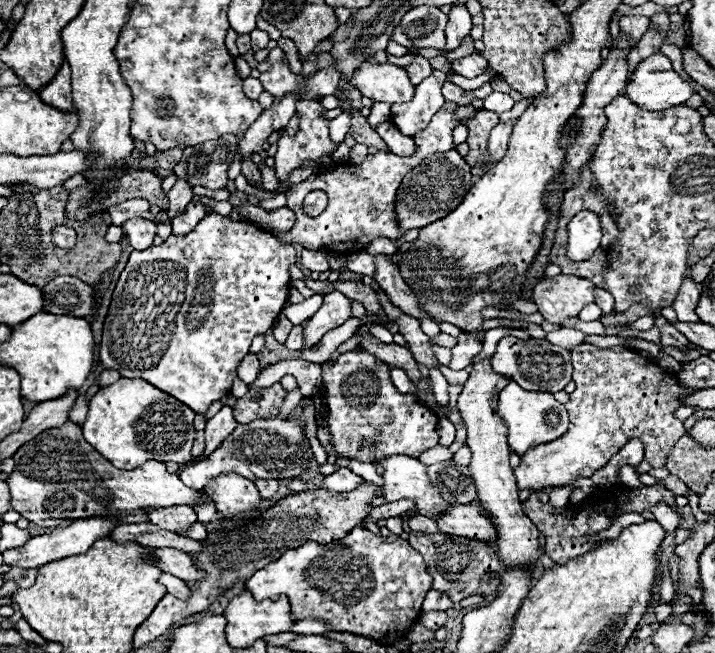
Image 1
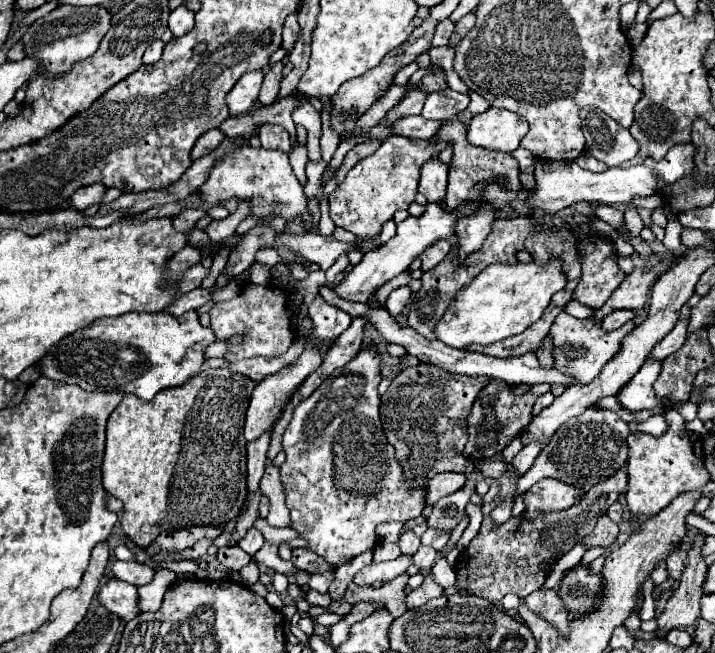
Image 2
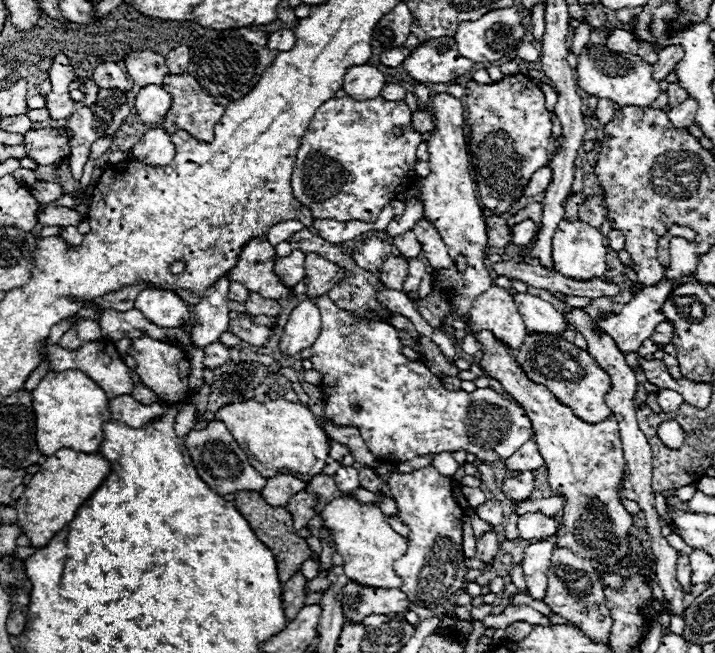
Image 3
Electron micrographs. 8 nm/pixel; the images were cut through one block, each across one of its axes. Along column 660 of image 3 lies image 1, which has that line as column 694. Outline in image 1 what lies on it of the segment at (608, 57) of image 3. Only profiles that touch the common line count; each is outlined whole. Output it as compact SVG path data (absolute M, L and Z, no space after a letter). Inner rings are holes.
M652 54L650 58L642 60L636 70L630 76L630 82L626 86L626 96L642 110L648 112L662 112L674 106L684 104L692 94L696 94L696 90L690 86L690 82L686 82L682 76L678 76L672 68L672 62L664 56L664 54Z

